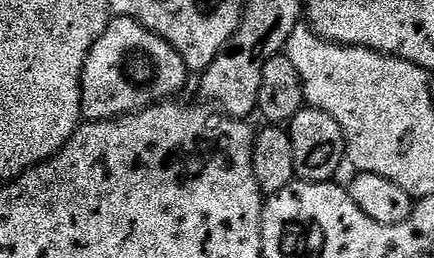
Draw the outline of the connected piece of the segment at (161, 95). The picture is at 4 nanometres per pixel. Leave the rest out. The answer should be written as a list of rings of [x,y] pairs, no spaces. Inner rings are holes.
[[[114,17],[109,26],[95,40],[91,52],[85,61],[81,77],[81,113],[90,122],[108,122],[121,118],[125,114],[138,114],[158,102],[167,102],[178,97],[177,94],[191,77],[191,71],[185,64],[183,56],[167,40],[151,32],[133,18]]]

